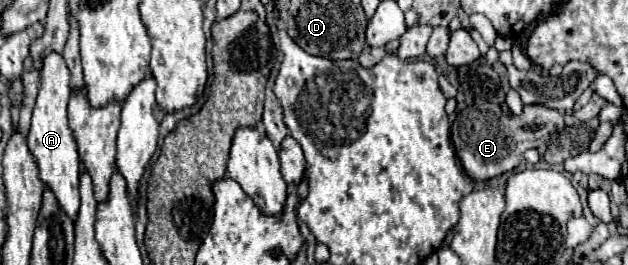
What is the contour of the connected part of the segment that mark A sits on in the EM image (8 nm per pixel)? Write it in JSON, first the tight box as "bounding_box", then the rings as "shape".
{"bounding_box":[28,53,80,219],"shape":[[[48,53],[42,61],[40,69],[40,87],[32,113],[32,127],[28,131],[28,147],[38,159],[40,179],[48,185],[58,199],[58,205],[70,219],[76,219],[80,207],[78,195],[78,177],[80,177],[80,157],[76,149],[76,139],[72,137],[72,129],[68,127],[68,97],[70,97],[70,71],[62,57],[62,53]]]}

